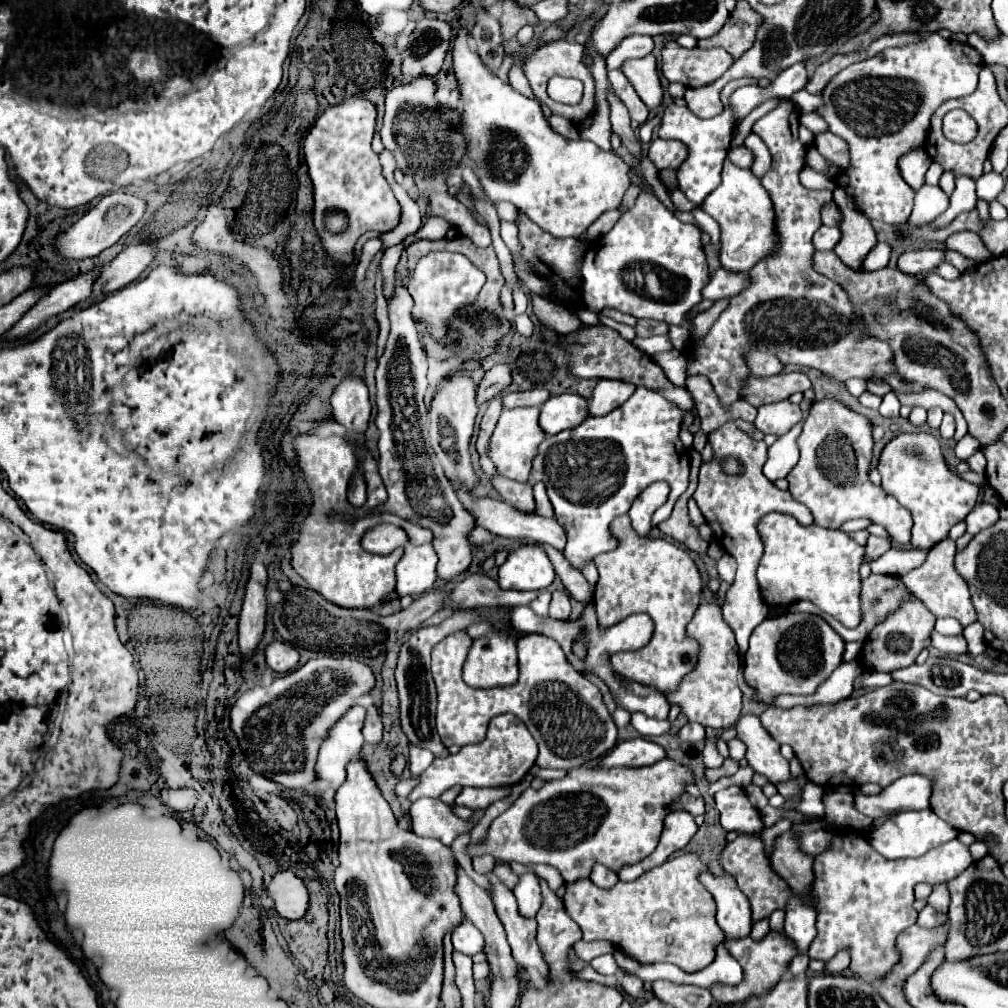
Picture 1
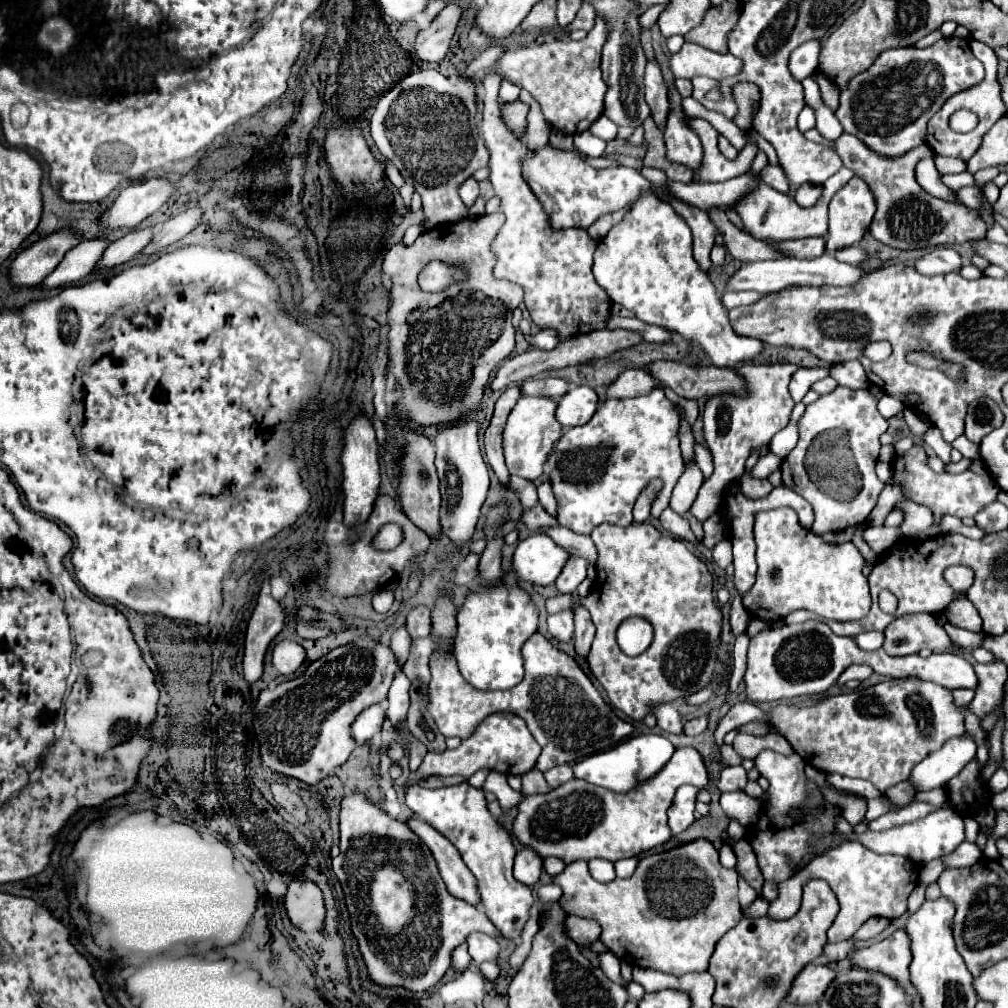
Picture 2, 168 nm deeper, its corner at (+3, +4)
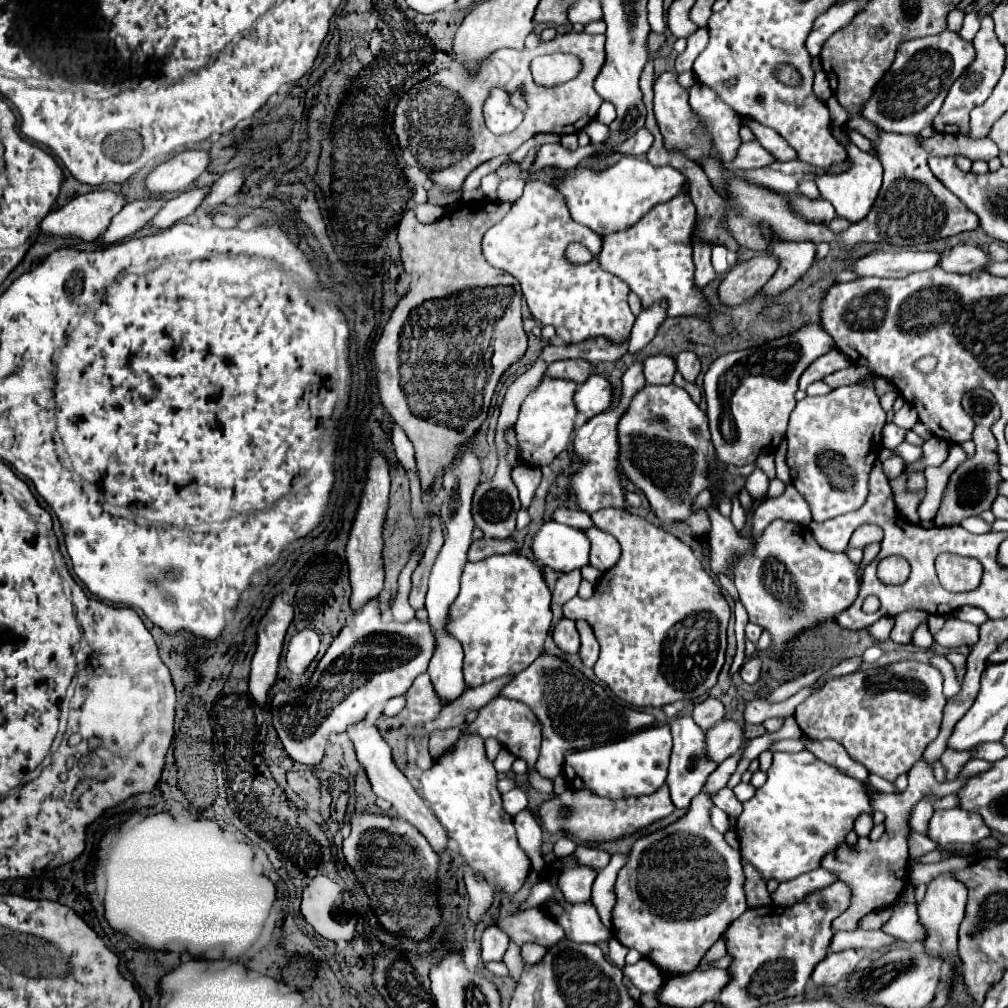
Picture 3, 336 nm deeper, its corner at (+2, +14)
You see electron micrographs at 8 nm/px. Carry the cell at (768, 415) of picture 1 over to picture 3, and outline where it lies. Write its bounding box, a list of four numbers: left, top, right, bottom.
[704,324,834,466]

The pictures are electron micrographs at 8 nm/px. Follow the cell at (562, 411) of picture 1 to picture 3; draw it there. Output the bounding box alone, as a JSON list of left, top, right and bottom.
[574,374,612,418]

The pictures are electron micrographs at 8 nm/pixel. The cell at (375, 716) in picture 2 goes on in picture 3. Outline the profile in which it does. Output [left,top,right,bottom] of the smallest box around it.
[384,696,404,716]

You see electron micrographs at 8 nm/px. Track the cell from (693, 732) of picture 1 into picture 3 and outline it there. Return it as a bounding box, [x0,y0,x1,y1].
[692,698,724,730]

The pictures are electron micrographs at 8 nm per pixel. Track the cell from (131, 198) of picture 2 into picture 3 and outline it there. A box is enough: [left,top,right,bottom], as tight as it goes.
[144,152,208,194]

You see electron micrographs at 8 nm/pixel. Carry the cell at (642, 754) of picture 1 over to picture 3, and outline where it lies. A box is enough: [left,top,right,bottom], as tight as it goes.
[564,724,672,798]

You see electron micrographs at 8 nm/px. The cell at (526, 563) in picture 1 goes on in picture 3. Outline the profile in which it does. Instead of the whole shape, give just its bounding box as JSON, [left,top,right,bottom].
[532,520,590,572]

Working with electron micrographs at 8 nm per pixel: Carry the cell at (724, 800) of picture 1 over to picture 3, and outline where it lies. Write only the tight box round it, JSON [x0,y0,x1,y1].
[734,782,756,802]

